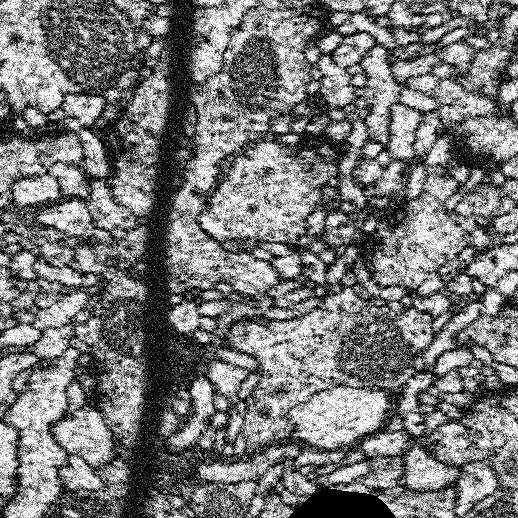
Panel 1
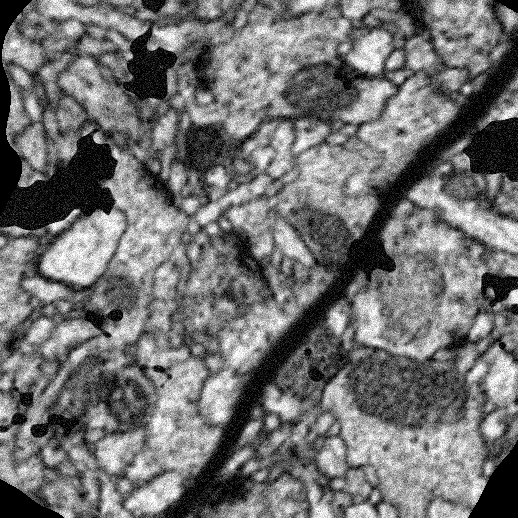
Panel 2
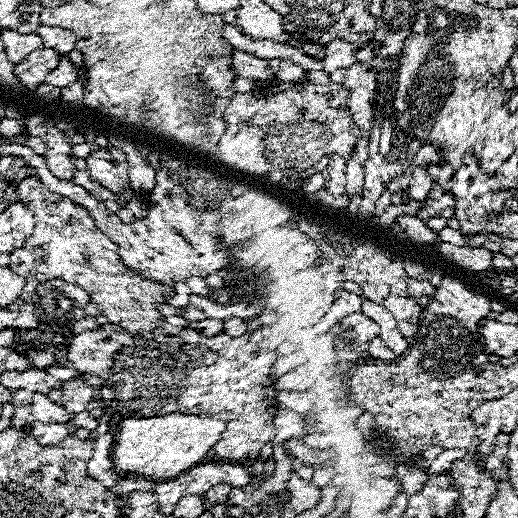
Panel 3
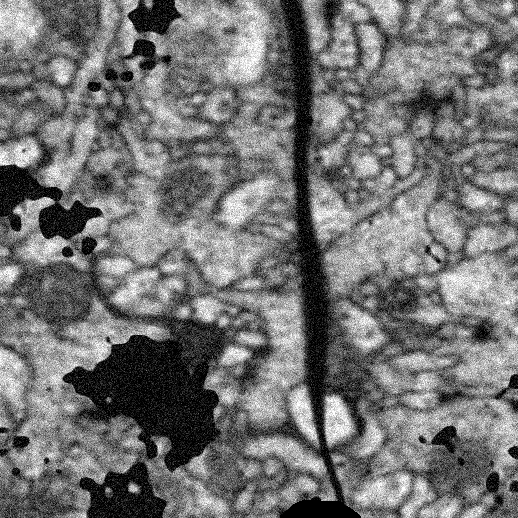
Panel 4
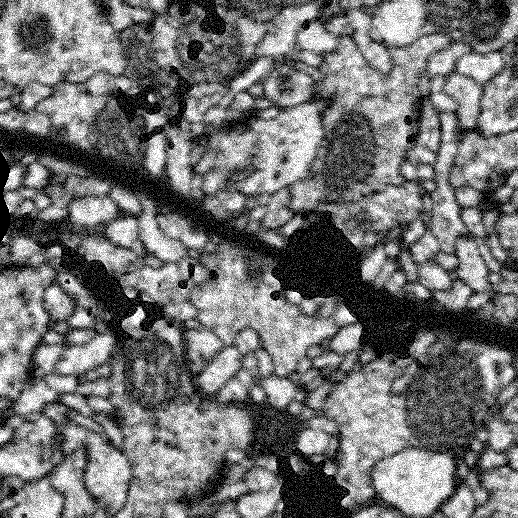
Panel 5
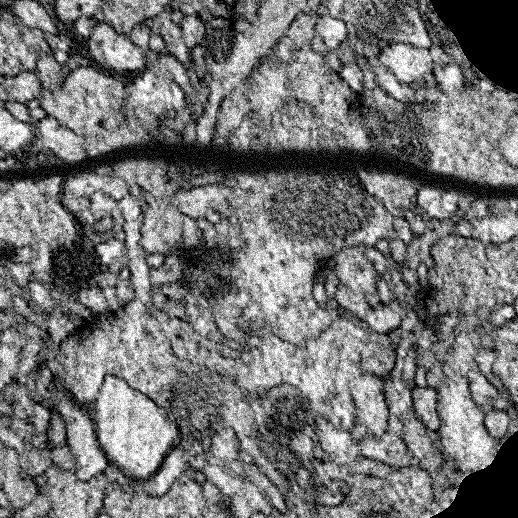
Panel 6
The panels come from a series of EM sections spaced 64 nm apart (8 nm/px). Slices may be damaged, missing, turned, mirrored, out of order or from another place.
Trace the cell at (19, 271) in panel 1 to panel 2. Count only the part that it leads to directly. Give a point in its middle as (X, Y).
(420, 56)

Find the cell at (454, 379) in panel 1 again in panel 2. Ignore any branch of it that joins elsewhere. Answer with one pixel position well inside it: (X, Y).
(68, 333)

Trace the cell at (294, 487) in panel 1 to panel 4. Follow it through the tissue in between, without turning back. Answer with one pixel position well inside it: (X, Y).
(289, 494)

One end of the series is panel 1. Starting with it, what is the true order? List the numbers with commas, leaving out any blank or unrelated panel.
1, 5, 4, 3, 6, 2

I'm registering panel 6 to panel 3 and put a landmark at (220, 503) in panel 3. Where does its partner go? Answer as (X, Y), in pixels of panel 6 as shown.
(47, 433)

